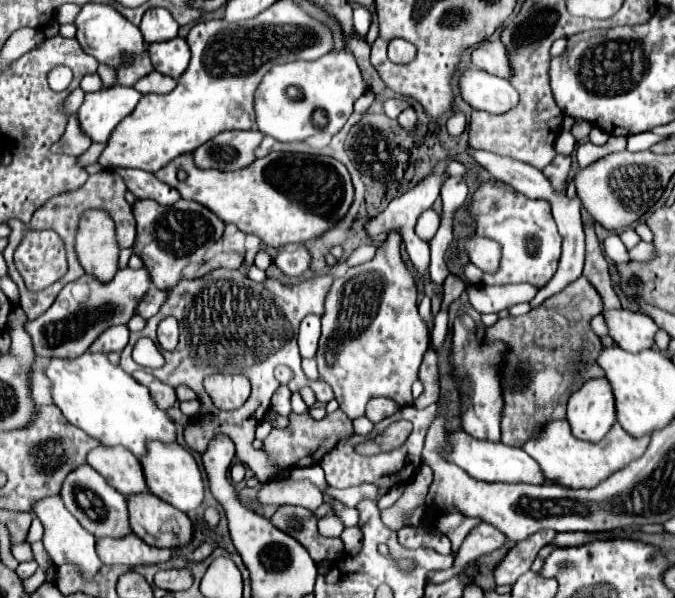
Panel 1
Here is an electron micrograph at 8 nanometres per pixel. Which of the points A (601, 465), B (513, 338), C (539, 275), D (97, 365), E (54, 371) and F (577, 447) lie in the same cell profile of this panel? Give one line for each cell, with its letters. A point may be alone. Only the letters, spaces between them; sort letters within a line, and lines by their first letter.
A F
B
C
D E

